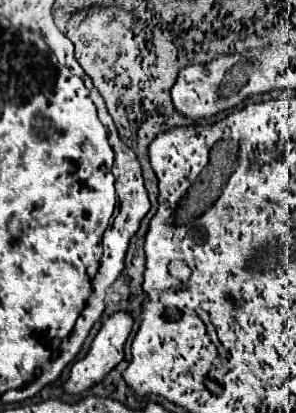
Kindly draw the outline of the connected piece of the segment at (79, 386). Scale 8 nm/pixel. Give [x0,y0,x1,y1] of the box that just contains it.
[63,312,133,396]

